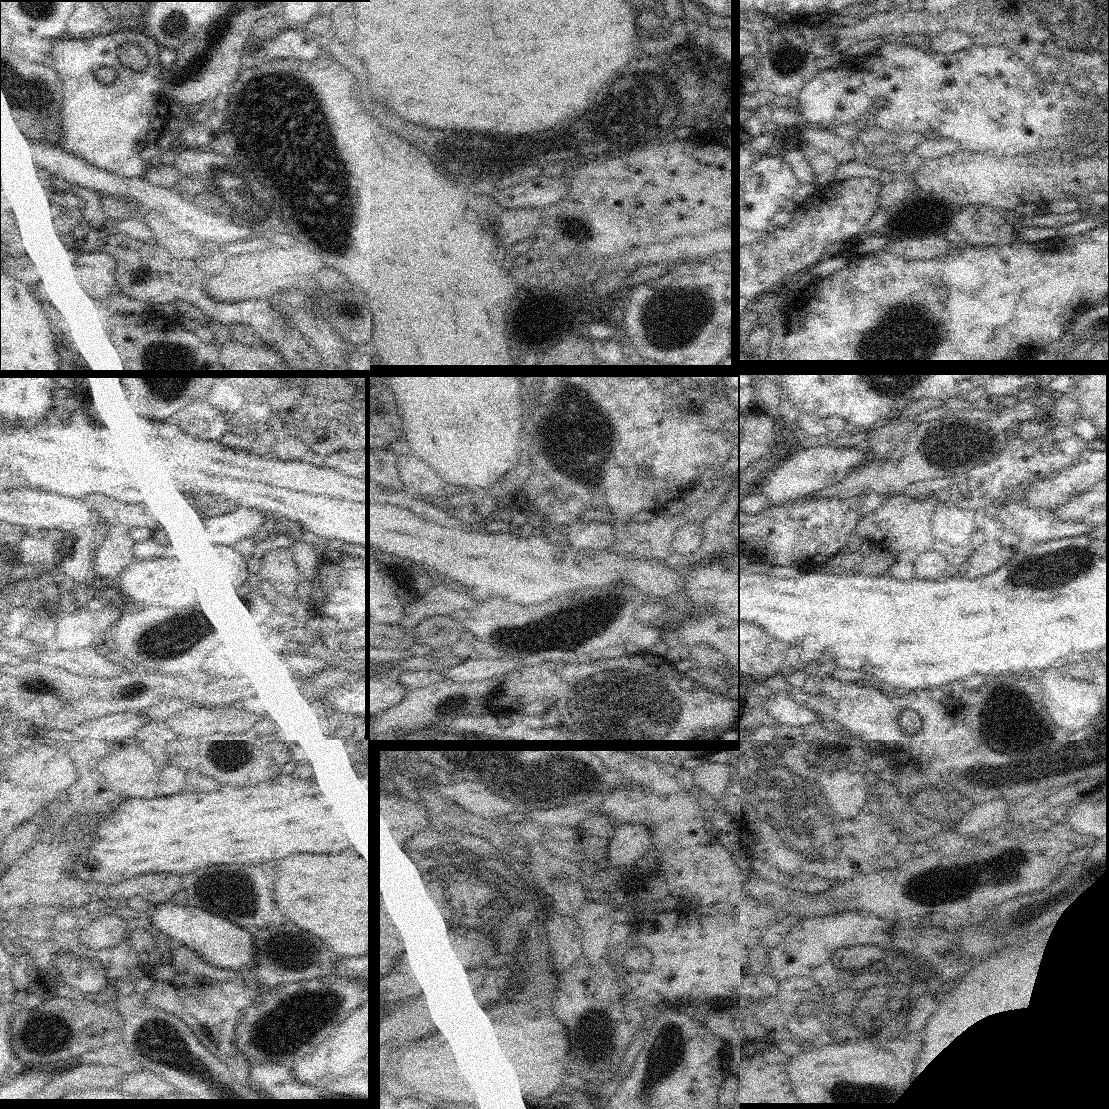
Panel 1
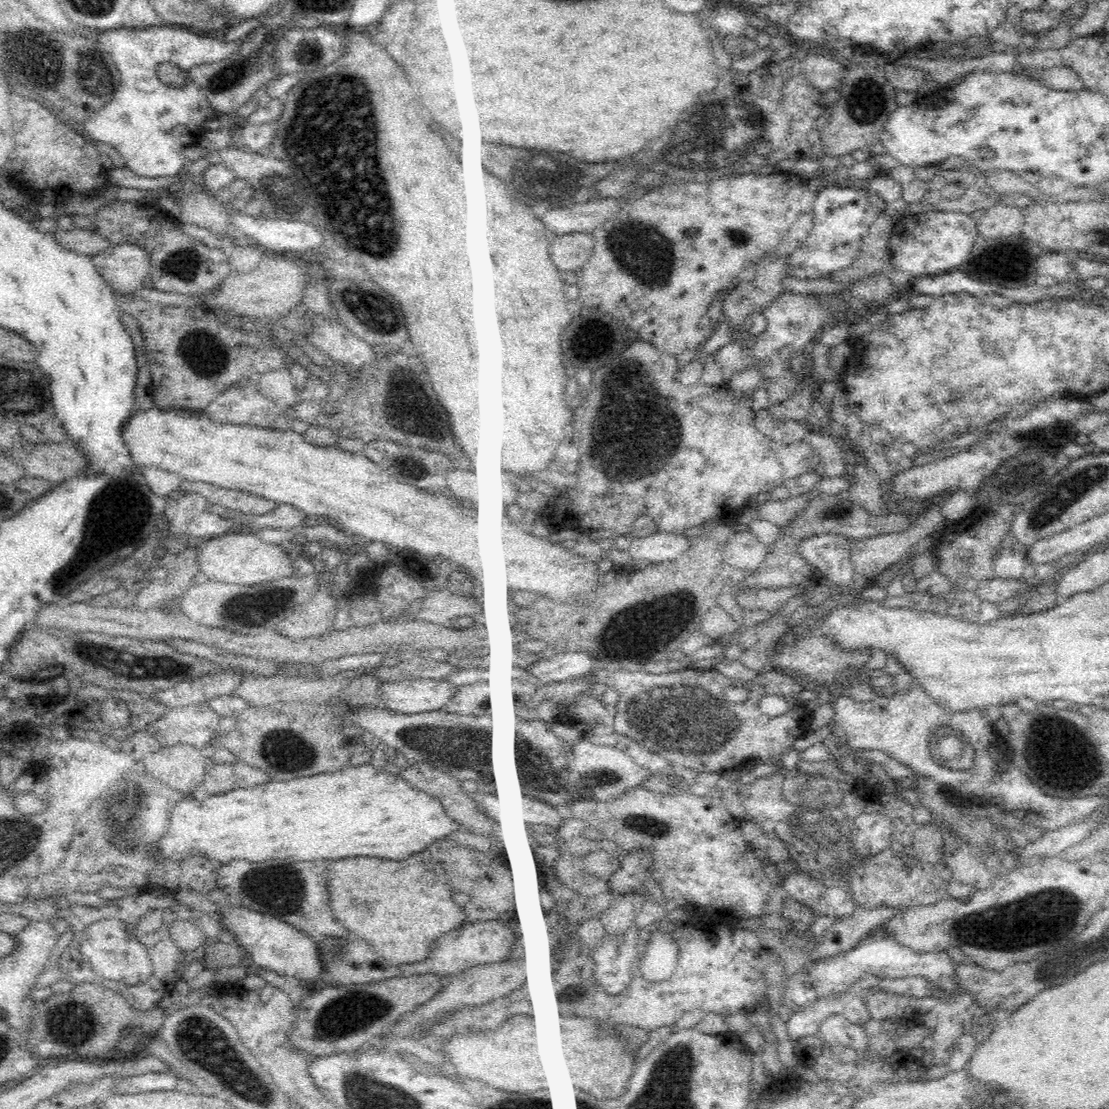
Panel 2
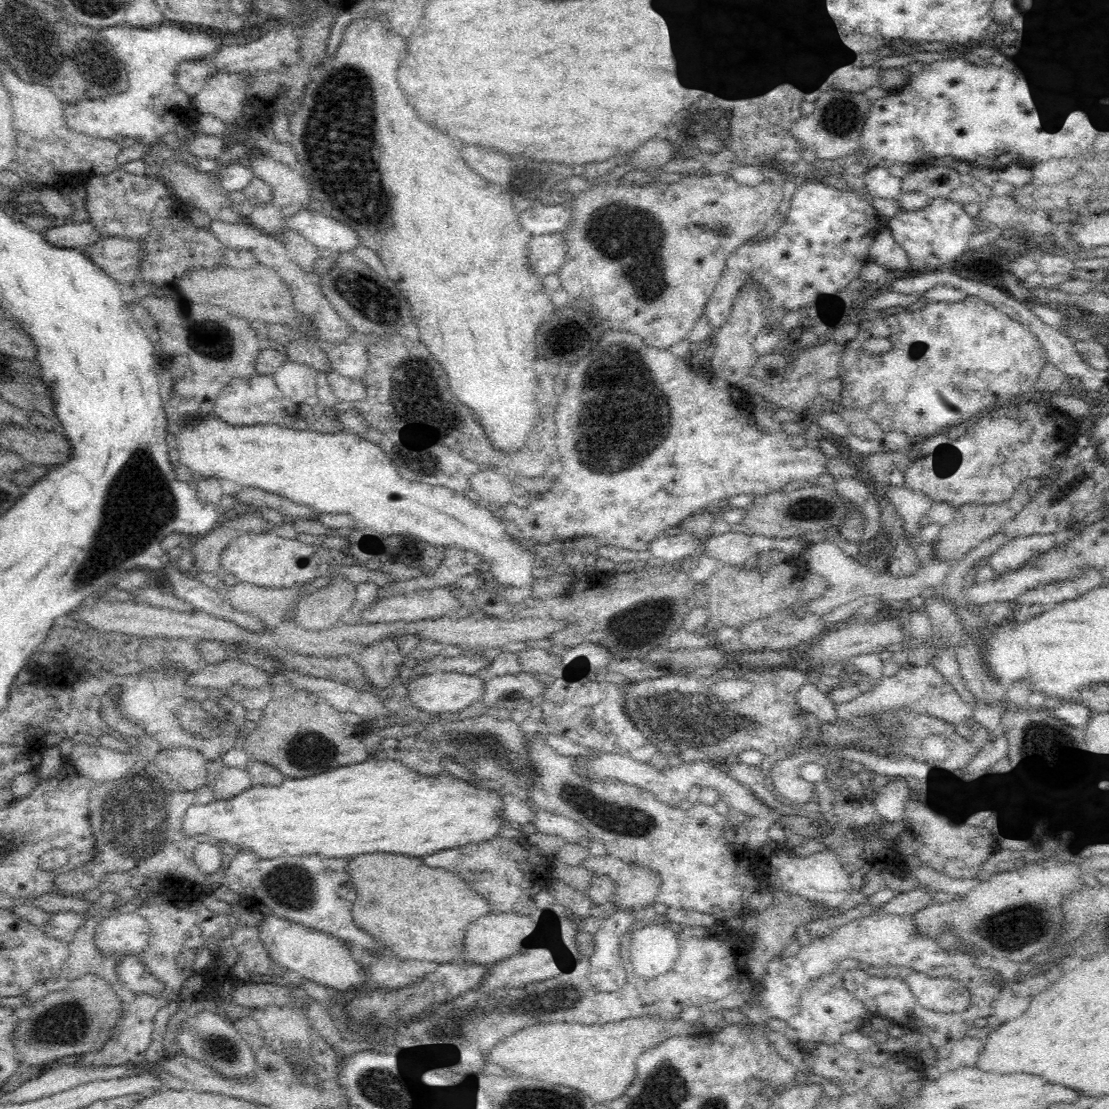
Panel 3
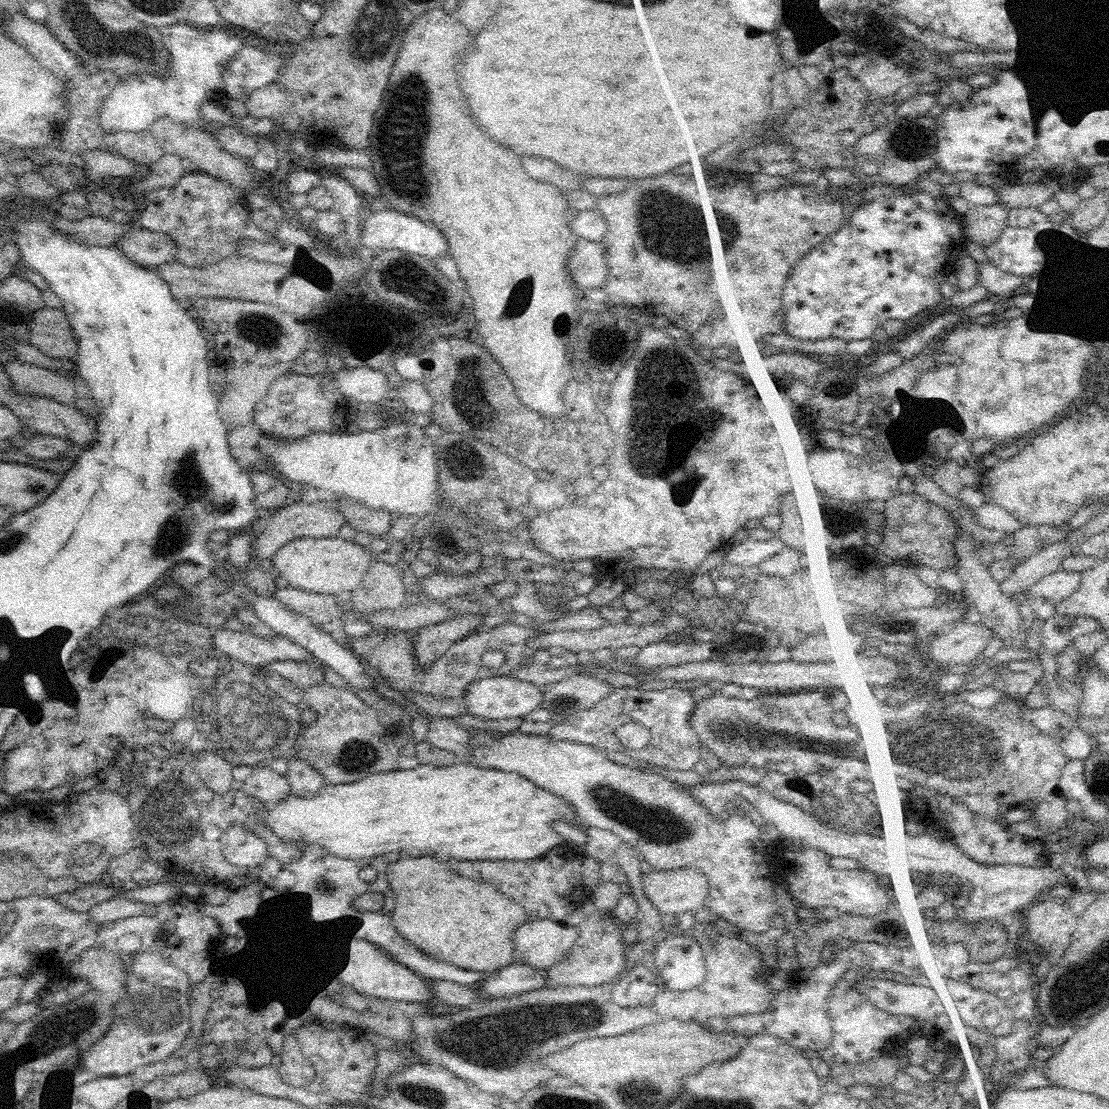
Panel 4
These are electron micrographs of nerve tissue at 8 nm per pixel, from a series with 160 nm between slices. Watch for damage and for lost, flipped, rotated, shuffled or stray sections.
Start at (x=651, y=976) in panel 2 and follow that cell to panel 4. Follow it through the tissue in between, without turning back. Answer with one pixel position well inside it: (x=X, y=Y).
(x=681, y=961)

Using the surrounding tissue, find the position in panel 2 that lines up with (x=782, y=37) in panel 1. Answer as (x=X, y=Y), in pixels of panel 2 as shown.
(x=870, y=76)

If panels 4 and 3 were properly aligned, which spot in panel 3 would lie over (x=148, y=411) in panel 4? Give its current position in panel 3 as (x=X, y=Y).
(x=100, y=415)

